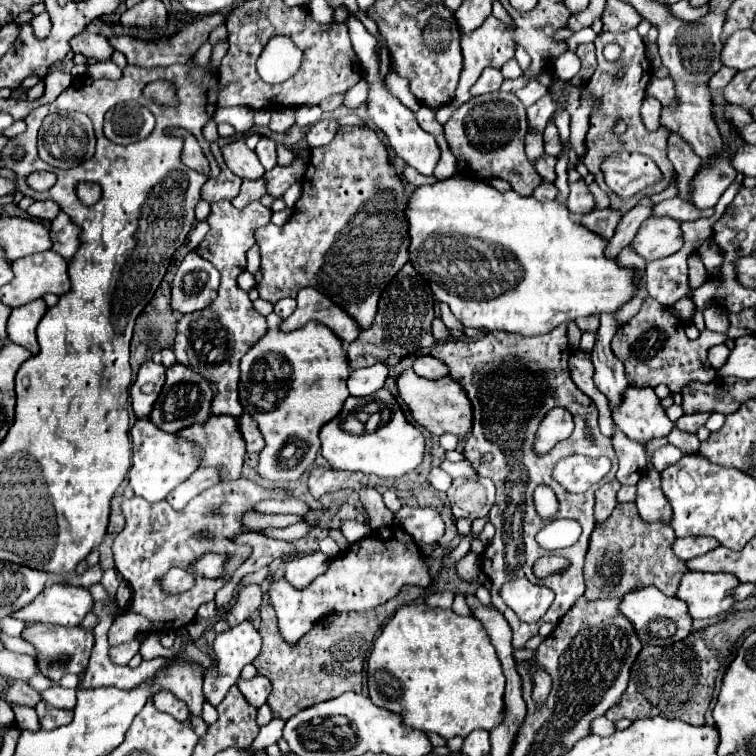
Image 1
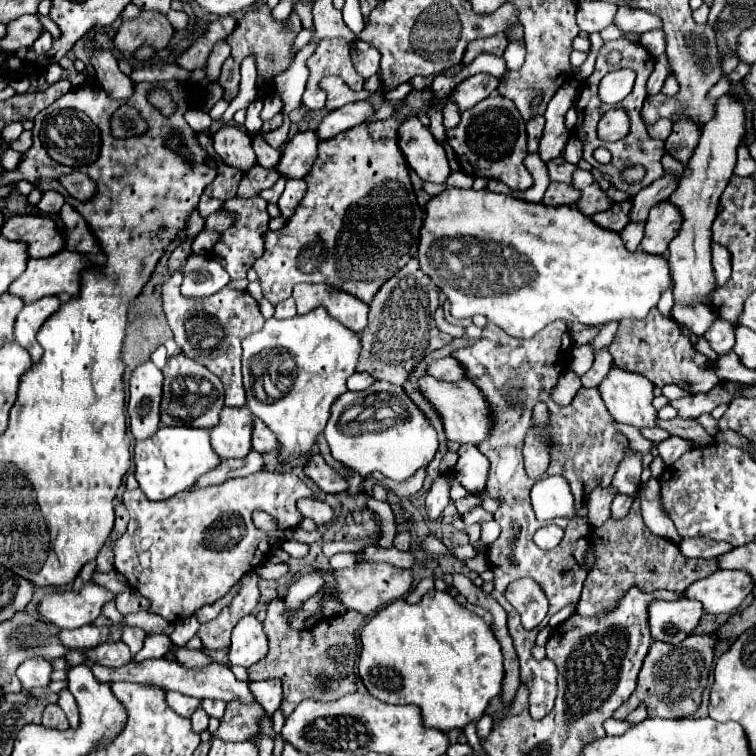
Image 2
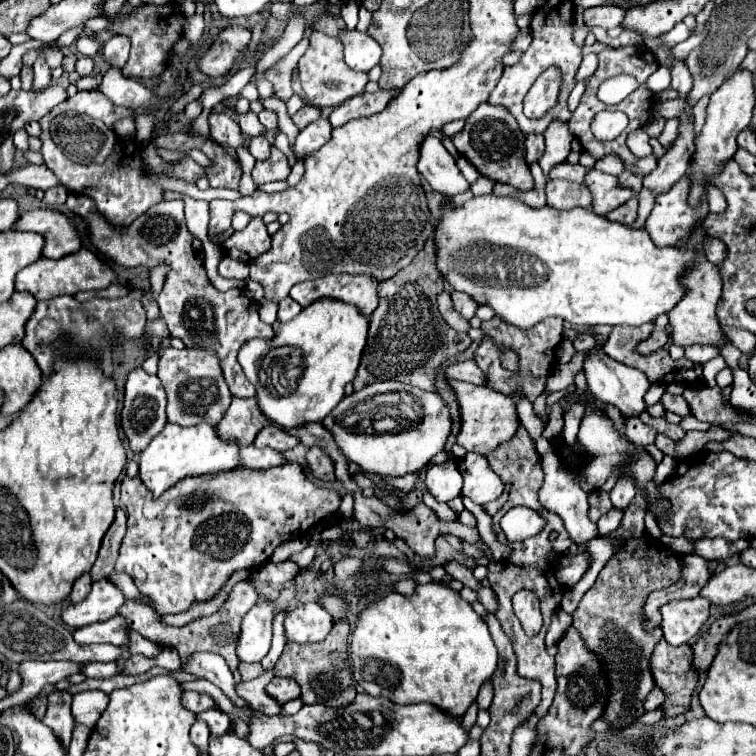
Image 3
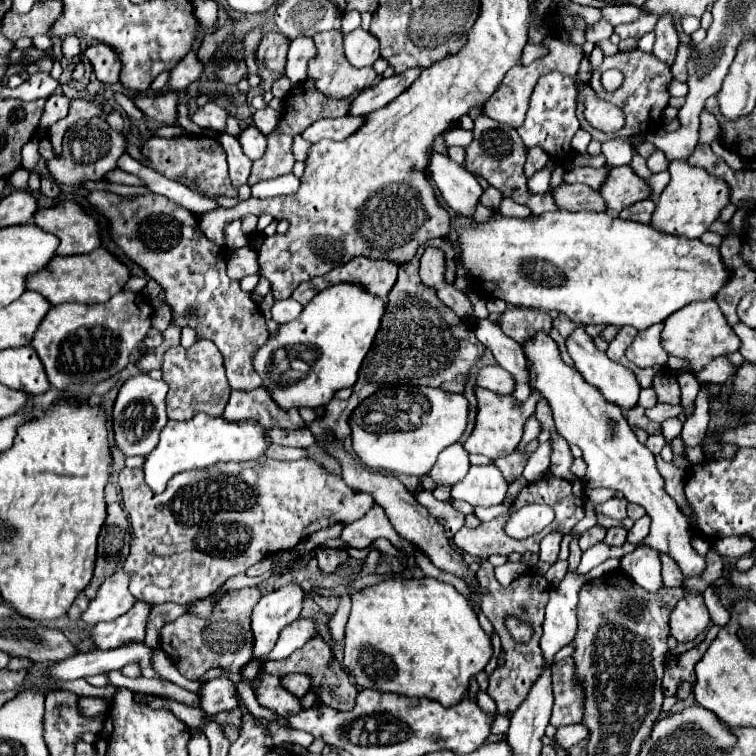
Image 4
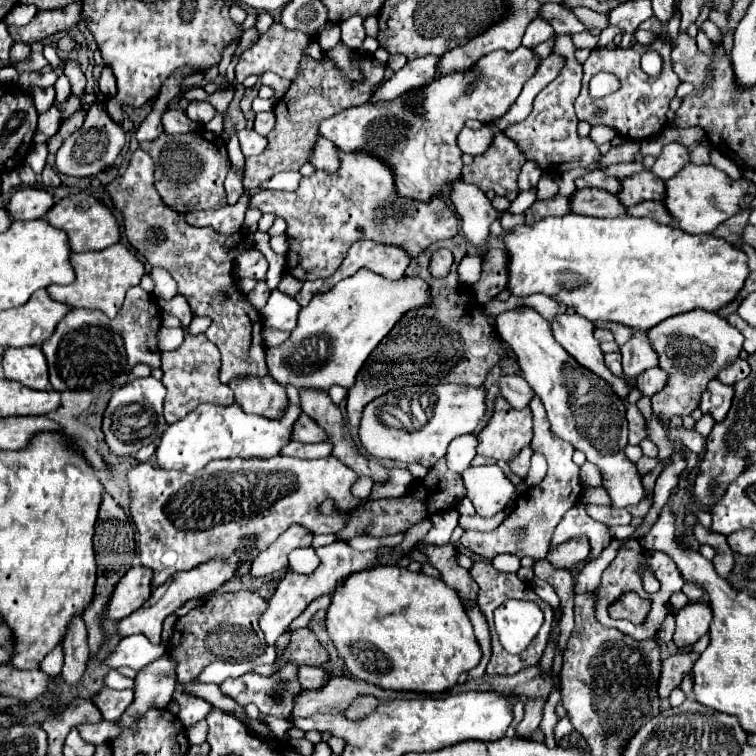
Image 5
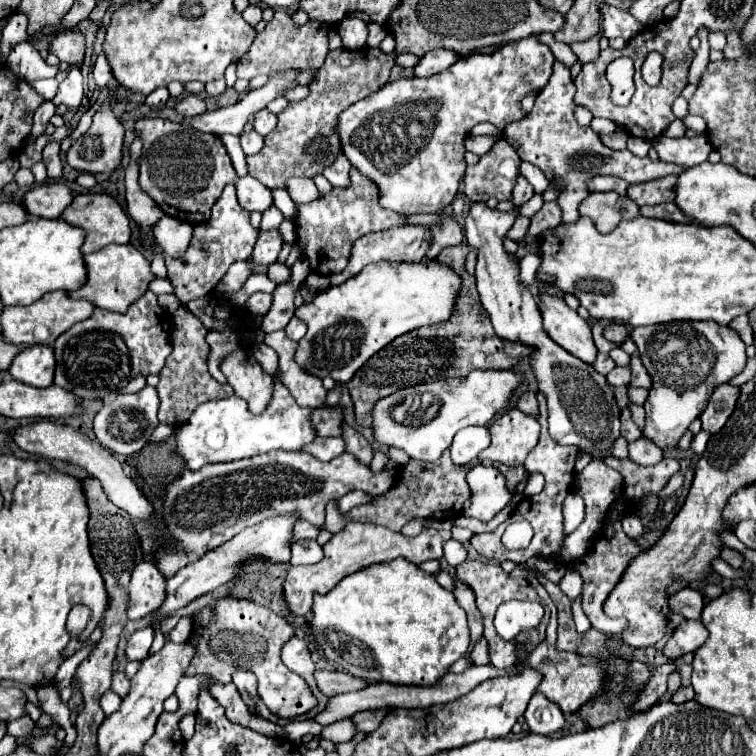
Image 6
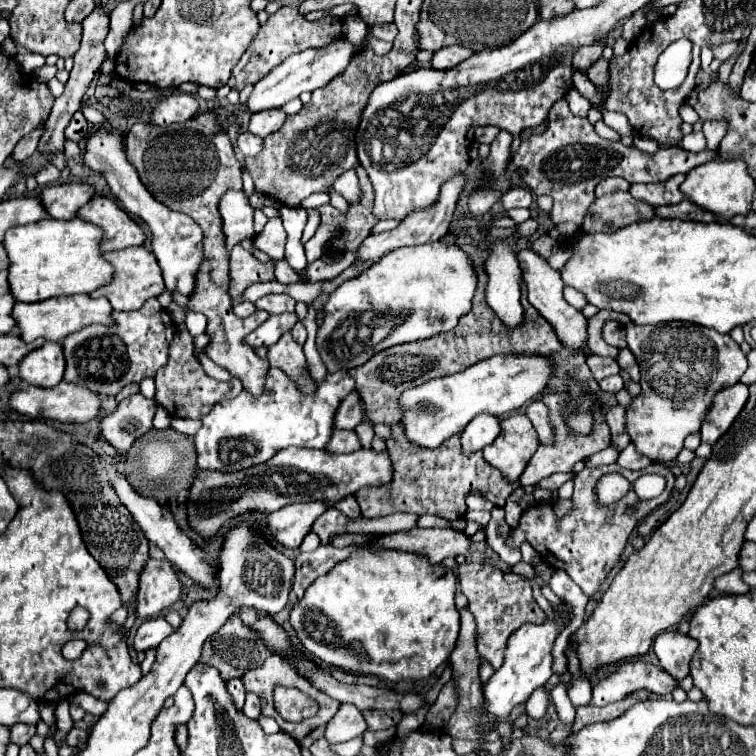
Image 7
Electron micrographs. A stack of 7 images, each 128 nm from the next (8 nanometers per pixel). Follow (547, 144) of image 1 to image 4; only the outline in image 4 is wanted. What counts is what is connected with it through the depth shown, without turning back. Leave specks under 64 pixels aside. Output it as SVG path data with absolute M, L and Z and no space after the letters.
M550 162L544 170L536 172L536 176L532 176L532 178L528 180L528 190L530 190L532 194L544 194L544 192L548 192L548 180L550 180L552 166L556 166L556 164Z

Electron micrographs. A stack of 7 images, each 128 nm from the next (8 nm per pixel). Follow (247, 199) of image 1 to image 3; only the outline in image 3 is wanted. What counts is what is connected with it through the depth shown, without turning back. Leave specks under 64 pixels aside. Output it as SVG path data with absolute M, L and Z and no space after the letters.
M272 146L272 154L264 162L256 162L252 170L252 180L254 184L264 184L264 182L276 182L276 180L286 180L290 174L290 164L288 156L280 152L276 146Z

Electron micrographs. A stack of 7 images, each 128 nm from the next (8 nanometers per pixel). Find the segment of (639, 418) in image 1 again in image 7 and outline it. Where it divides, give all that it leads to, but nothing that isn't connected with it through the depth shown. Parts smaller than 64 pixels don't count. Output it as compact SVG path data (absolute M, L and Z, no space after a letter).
M524 248L518 252L518 262L520 262L520 270L522 270L522 278L528 286L528 302L544 316L550 320L552 328L556 330L556 334L560 336L560 342L568 348L582 348L586 344L586 318L582 316L582 312L578 312L574 306L570 306L564 296L562 296L562 278L560 272L554 270L548 260L540 254L536 254L532 248Z

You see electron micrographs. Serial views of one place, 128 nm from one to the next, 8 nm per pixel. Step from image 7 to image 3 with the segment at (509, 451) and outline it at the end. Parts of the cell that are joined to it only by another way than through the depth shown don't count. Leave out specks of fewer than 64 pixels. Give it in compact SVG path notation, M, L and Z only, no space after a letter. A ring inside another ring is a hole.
M578 352L569 363L559 365L555 372L549 376L544 388L544 394L548 397L550 394L572 385L575 375L582 371L582 362L584 362L584 352ZM450 380L452 388L458 394L460 412L462 412L462 430L458 434L458 444L464 446L468 452L478 452L482 456L494 452L500 444L510 442L516 434L520 420L516 414L516 406L512 396L500 394L490 386L474 386L470 382L456 382Z

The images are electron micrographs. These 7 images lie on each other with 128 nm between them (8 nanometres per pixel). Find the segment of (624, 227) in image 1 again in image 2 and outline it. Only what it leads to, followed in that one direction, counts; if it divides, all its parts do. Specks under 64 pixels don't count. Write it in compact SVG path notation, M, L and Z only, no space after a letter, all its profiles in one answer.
M664 174L662 178L654 180L652 184L644 186L634 198L632 198L632 212L630 220L646 220L650 208L662 200L666 200L676 186L680 184L680 178L674 174Z

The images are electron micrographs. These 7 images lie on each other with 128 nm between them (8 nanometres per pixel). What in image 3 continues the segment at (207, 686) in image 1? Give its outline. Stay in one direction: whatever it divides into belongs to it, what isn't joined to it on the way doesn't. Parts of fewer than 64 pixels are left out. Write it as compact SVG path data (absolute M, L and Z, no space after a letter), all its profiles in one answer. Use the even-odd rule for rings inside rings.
M272 600L256 604L242 620L242 634L236 654L242 662L260 662L272 644L272 622L276 618ZM210 708L208 712L200 712L200 714L196 714L196 718L208 724L210 734L212 734L214 738L220 738L220 736L228 734L228 730L230 730L230 720L228 720L228 716L226 716L222 710L218 710L218 708Z

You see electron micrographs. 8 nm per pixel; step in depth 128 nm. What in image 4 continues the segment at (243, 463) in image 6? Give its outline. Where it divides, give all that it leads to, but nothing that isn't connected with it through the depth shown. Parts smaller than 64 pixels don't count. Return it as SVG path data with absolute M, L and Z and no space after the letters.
M266 456L264 460L252 460L248 464L218 462L210 468L172 476L162 494L154 494L146 486L142 468L124 468L118 476L118 484L124 492L122 504L134 532L124 570L132 574L130 592L138 600L148 600L150 604L186 604L206 598L230 576L246 574L250 566L264 560L268 554L292 548L322 528L351 524L362 518L374 503L369 493L354 492L344 484L342 476L328 472L310 458L282 462Z

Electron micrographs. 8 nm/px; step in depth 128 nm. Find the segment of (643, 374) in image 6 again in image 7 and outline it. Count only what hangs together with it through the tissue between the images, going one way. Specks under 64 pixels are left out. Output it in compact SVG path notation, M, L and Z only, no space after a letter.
M622 348L622 350L618 352L618 356L616 356L616 362L618 362L618 366L620 366L622 370L626 370L626 372L630 374L630 378L632 378L634 382L640 380L640 370L638 370L636 358L632 356L630 348Z

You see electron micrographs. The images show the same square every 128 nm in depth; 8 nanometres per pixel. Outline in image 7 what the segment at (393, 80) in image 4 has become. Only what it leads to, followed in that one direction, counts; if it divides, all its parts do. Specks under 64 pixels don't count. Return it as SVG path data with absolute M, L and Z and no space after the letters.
M452 46L452 48L442 48L440 52L434 52L434 58L432 58L432 66L434 68L440 68L440 70L448 70L448 68L454 68L456 64L468 60L474 52L470 48L464 48L464 46Z

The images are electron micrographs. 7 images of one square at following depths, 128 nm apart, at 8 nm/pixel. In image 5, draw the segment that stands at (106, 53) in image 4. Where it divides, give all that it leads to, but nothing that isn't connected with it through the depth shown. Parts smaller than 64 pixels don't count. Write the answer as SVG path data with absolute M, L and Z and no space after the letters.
M104 66L104 70L102 70L98 86L100 86L100 92L106 96L104 102L94 102L88 108L88 116L86 116L86 122L82 124L82 128L76 130L70 138L66 138L64 144L60 146L60 150L56 152L56 170L60 174L76 176L76 178L84 178L84 176L92 178L92 174L96 174L96 170L104 170L114 164L116 156L120 154L120 150L126 142L124 130L106 112L106 100L116 94L116 78L112 76L112 70L108 66Z

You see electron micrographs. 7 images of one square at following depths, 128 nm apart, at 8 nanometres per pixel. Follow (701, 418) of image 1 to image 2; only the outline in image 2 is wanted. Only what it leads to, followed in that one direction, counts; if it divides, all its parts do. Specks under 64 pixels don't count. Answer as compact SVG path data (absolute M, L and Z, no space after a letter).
M674 418L674 420L656 420L658 428L664 428L670 434L676 434L680 438L688 438L692 440L696 446L704 448L714 444L714 438L710 434L706 434L706 430L696 422L696 420L682 420L682 418Z

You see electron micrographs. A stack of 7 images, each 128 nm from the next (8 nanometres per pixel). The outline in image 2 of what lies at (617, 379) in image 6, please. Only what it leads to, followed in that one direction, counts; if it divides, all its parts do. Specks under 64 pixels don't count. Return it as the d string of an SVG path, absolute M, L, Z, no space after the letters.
M672 290L664 292L664 296L660 298L660 304L658 304L658 312L670 320L674 320L672 316L672 306L674 306L674 300L672 300Z

